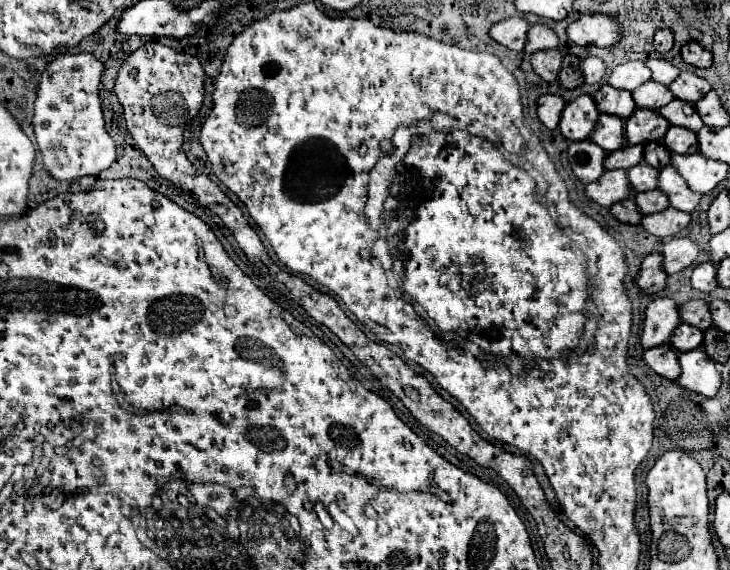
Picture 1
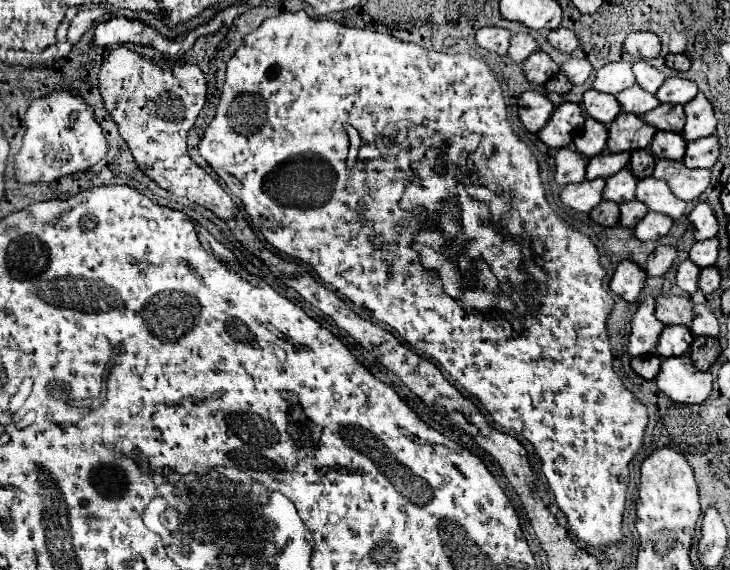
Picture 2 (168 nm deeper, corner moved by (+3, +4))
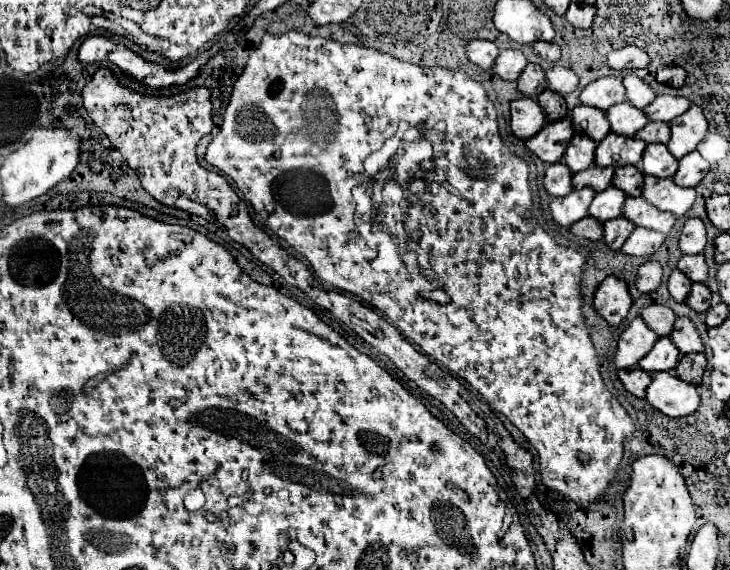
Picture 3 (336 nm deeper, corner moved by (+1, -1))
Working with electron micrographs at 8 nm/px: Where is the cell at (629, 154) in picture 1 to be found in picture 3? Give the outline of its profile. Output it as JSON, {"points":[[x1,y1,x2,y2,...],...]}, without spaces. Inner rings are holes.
{"points":[[592,165,580,173,574,173,572,185,574,189,592,187,596,191,604,191,606,187,612,185,612,177,614,177,614,169,600,169,598,165]]}

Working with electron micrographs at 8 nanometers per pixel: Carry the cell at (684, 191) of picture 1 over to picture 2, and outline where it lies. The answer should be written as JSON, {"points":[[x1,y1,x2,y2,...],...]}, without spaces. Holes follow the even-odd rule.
{"points":[[652,176,646,180,640,180,636,186,636,200,644,202,648,210,666,214,672,220,678,220,686,208,686,202,678,200,662,180,654,180]]}

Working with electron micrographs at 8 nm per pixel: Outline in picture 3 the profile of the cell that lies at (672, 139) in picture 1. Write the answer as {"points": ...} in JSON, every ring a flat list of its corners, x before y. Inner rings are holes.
{"points":[[646,145,642,171,656,177,674,177,678,171,678,159,672,157,666,145]]}

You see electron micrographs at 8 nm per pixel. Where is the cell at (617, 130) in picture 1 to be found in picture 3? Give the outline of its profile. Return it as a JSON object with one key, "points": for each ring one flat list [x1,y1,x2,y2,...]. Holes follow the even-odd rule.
{"points":[[576,133,564,153,564,163,572,169,572,173,578,173,594,165,594,153,596,153,596,141,584,137,584,133]]}

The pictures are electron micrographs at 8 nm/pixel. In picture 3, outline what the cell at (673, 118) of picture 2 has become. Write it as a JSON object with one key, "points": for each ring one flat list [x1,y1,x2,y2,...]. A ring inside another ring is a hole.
{"points":[[650,121,644,129,640,129,636,135,636,139,642,139,646,143,668,143,668,137,670,137,670,129,668,129,668,123,662,123,662,121]]}

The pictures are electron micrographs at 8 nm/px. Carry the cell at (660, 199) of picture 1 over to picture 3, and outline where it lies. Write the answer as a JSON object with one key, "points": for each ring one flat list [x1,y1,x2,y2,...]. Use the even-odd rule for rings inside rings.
{"points":[[616,217,612,221,606,221,604,223,604,241,610,249,618,251,624,241,628,239,628,235,632,233,636,225,632,225,632,221,624,221,624,217]]}

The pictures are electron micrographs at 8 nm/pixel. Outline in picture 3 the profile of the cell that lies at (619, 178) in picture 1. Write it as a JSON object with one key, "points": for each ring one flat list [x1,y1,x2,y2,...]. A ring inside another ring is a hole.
{"points":[[574,189,566,197,556,197,550,203,550,211,554,215,554,221,562,227,570,227,572,223,584,219,588,215,588,205,592,203,592,197,596,195,594,189]]}

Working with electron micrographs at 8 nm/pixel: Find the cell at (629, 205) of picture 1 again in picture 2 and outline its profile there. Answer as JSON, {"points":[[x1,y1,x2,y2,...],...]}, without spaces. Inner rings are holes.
{"points":[[600,202,592,212,590,212,590,220,594,220,600,226,616,226,618,224,618,204,610,204,610,202]]}

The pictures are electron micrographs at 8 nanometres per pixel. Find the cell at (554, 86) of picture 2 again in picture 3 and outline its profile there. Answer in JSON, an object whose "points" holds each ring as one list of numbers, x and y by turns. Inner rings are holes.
{"points":[[546,89,538,95,538,103,544,109,548,121,558,121,558,119,566,117,566,101,564,101,562,95,552,93,550,89]]}

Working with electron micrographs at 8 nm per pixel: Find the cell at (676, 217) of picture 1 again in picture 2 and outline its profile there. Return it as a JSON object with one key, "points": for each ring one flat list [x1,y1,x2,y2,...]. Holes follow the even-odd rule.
{"points":[[648,212,634,228,634,236,642,242,656,242,662,236,668,234,668,230,672,228,674,220,670,220,668,216,658,216,658,212]]}

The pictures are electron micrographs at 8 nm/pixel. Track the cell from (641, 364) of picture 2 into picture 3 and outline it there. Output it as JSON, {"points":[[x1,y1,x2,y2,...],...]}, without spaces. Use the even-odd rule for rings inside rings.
{"points":[[640,367,620,369,620,371,618,371,618,377,620,377,620,381,624,383,624,387,626,387,632,395,636,395,636,397,644,397,644,393,646,393,650,381,652,381,652,377,650,377,644,369,640,369]]}

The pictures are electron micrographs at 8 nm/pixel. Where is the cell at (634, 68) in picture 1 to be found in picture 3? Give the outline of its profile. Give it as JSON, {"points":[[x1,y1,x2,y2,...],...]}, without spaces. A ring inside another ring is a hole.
{"points":[[600,77,584,87,580,93,580,103,600,109,610,109,616,103,626,101,622,77]]}

